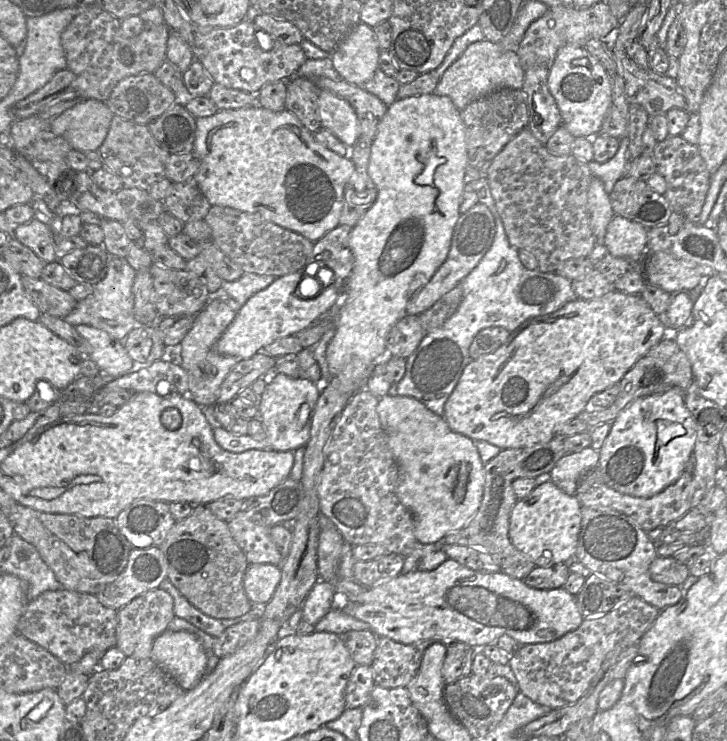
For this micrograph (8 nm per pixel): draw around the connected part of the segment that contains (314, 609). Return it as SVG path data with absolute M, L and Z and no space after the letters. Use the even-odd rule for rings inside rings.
M317 581L302 604L302 620L316 625L333 607L336 594L332 583Z

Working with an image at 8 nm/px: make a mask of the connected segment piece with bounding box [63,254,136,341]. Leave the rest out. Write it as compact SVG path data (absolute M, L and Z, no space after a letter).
M108 254L106 276L93 285L90 295L78 301L72 312L63 320L73 326L88 325L107 332L112 338L123 341L135 327L133 283L136 271L129 264L114 266L112 256Z

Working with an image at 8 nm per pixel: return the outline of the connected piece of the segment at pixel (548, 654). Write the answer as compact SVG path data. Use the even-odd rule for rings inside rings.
M633 596L604 615L584 618L576 630L553 642L519 646L509 661L519 692L551 710L576 703L589 689L607 655L616 647L637 645L660 611Z

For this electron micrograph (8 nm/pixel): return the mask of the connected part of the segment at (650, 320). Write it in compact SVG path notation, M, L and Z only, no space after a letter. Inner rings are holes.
M612 291L600 298L583 300L576 299L564 305L554 313L544 316L532 317L510 333L506 342L492 353L471 360L464 368L458 383L444 405L443 418L449 428L459 434L465 435L473 441L486 441L501 449L515 449L532 446L550 441L556 434L559 426L576 418L587 409L590 398L610 386L618 384L623 376L643 357L653 346L667 337L668 329L656 315L651 307L640 295L629 295L621 291Z

